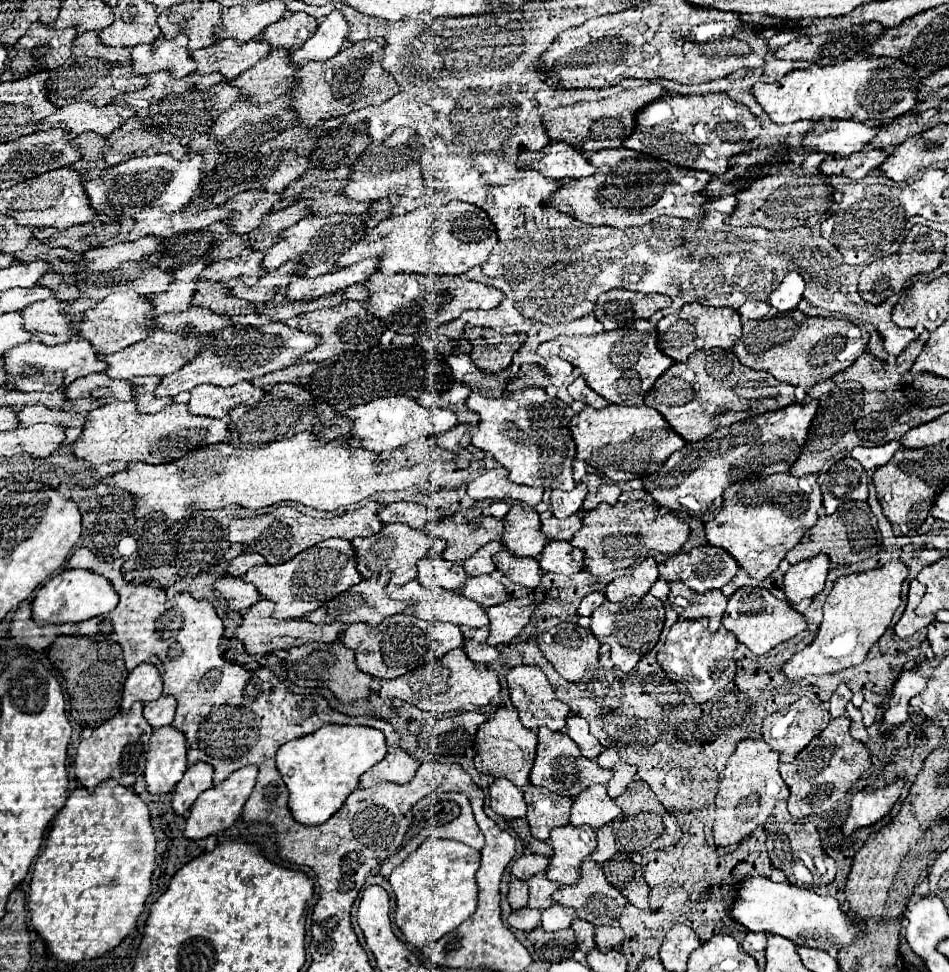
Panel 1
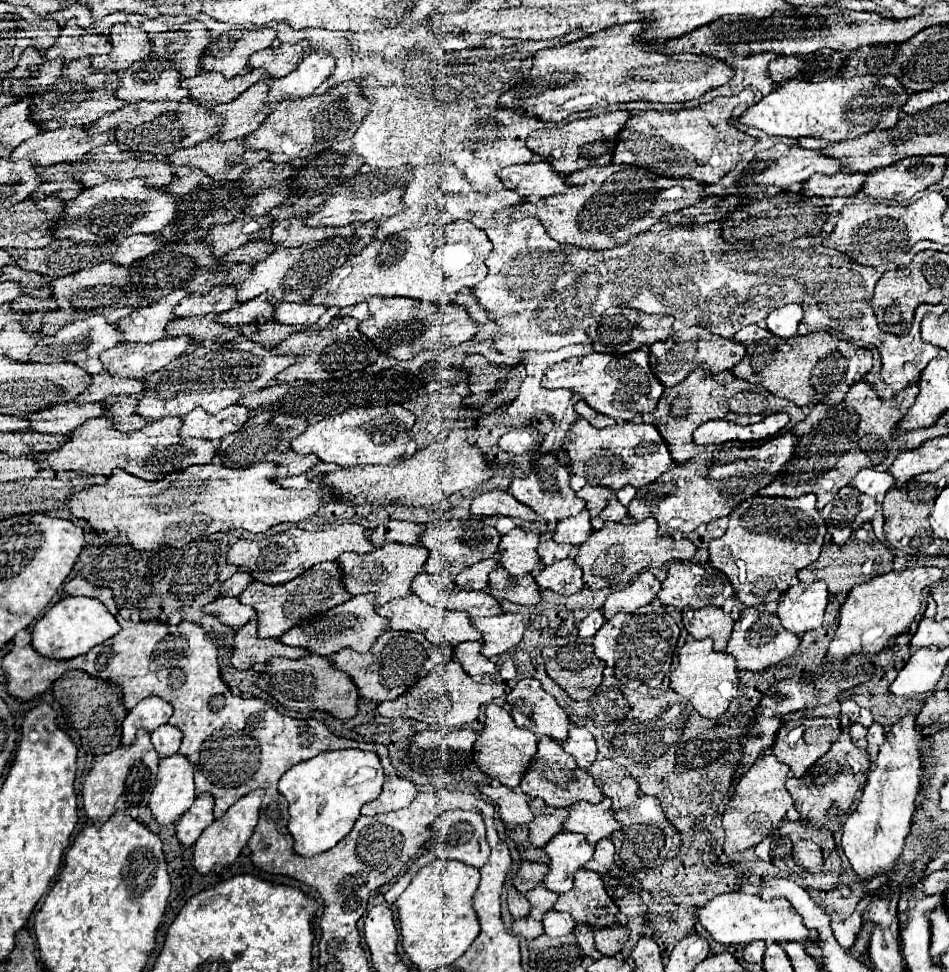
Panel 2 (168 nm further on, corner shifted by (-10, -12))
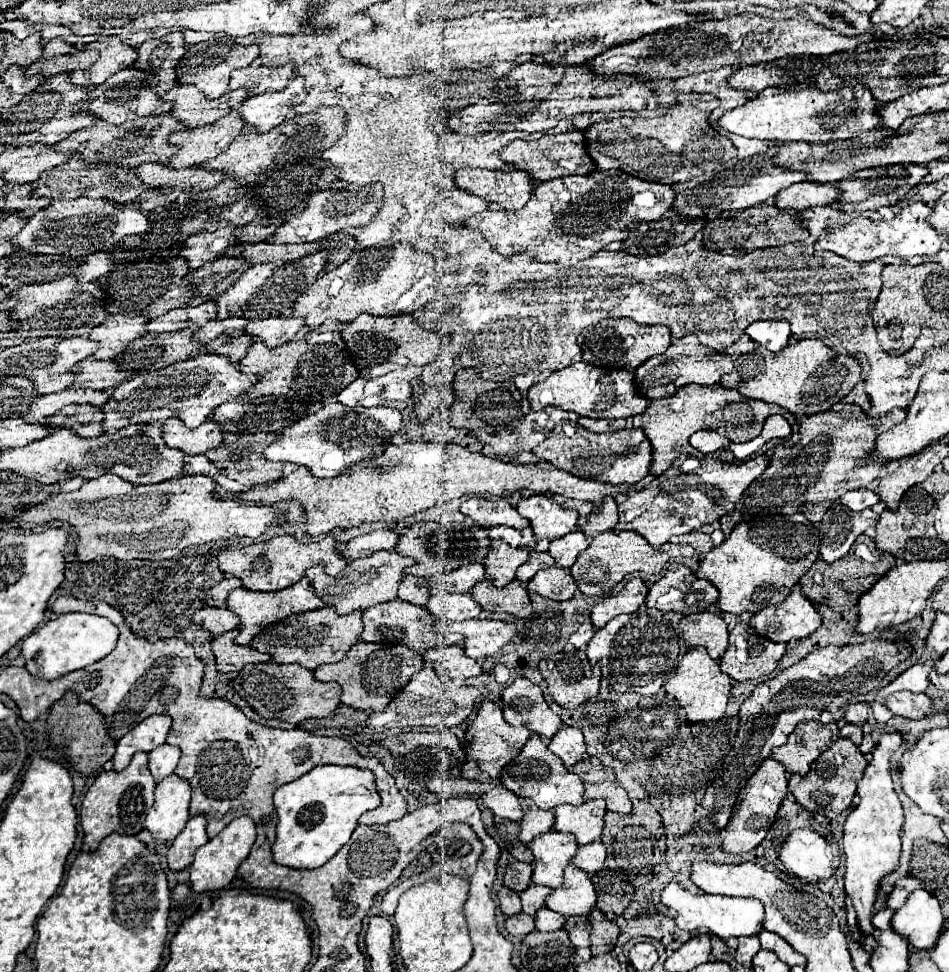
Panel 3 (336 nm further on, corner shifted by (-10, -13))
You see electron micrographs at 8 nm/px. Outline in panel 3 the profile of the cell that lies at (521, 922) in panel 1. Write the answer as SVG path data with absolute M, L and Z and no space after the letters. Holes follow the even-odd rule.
M525 913L507 917L505 929L507 929L511 935L515 935L515 937L525 937L525 935L529 935L531 931L535 931L535 919L533 919L531 915L525 915Z

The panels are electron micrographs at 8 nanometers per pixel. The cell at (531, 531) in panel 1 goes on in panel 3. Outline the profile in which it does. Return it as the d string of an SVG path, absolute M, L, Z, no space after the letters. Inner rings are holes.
M495 539L485 557L487 577L497 587L503 587L515 579L517 569L529 559L529 547L511 547L503 539Z

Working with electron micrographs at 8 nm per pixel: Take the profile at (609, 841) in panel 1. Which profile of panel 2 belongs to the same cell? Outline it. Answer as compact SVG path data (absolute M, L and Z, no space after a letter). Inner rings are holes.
M603 838L603 840L597 842L593 858L591 858L591 862L585 864L585 868L593 870L593 872L599 872L599 874L605 874L613 866L613 856L615 856L613 842L609 838Z

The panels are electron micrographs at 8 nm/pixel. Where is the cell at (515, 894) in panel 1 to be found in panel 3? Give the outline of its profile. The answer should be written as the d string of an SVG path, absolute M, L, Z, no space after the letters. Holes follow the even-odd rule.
M503 887L499 891L499 909L503 911L503 915L511 917L511 915L517 915L521 911L521 897L519 893Z

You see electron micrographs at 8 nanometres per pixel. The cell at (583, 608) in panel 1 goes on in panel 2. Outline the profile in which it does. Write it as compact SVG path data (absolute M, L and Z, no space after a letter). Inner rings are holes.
M595 610L595 612L591 612L583 622L579 622L579 636L581 638L589 638L589 636L593 636L601 626L603 626L603 622L605 622L605 618L603 618L603 614L601 614L601 610Z

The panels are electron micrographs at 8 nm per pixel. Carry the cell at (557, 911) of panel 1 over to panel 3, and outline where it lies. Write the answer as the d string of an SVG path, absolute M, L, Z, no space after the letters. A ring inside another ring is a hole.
M547 907L539 909L539 913L535 915L535 927L537 927L539 931L543 931L543 933L563 929L563 927L565 927L565 921L567 921L567 919L565 919L563 915L559 915L559 913L555 913L555 911L547 909Z

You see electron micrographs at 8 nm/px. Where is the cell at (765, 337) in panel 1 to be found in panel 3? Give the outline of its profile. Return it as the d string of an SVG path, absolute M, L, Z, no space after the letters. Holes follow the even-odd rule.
M801 339L773 353L759 345L755 351L739 355L735 369L721 379L729 389L737 389L749 399L777 403L793 415L813 415L831 409L861 381L861 363L857 357L839 355L821 339Z

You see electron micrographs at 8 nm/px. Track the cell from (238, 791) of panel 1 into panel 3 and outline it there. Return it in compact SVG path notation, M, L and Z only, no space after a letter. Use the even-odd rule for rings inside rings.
M241 815L233 819L217 837L209 839L205 845L201 845L195 851L195 859L191 863L191 885L197 893L201 891L213 891L213 889L223 889L231 883L235 877L241 861L249 855L251 845L255 843L255 821L249 815Z

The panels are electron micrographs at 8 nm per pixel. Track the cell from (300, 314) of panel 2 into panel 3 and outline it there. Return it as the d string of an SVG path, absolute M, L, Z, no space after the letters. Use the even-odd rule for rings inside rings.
M267 317L267 319L251 319L247 323L247 333L255 337L255 341L267 343L267 347L277 347L287 341L293 341L303 331L303 317Z

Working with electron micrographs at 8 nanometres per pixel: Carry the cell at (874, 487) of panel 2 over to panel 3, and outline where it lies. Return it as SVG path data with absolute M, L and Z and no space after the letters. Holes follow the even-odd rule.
M867 487L851 489L851 491L847 491L847 493L839 499L839 503L847 505L847 507L853 509L853 511L863 511L863 509L867 509L867 507L873 507L873 505L879 503L879 501L881 501L879 495L877 495L875 491L871 491L871 489L867 489Z

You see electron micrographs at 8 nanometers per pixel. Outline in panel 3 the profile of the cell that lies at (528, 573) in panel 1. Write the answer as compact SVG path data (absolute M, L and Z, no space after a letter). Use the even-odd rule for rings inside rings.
M483 579L471 589L471 595L485 611L513 613L519 619L533 615L529 591L517 579L505 585L503 589L497 589L491 579Z

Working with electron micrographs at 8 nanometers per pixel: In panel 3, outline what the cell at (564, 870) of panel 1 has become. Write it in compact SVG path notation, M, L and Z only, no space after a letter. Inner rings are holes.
M547 831L529 843L535 855L533 863L533 883L557 889L563 885L563 869L571 863L579 849L579 843L569 833Z

